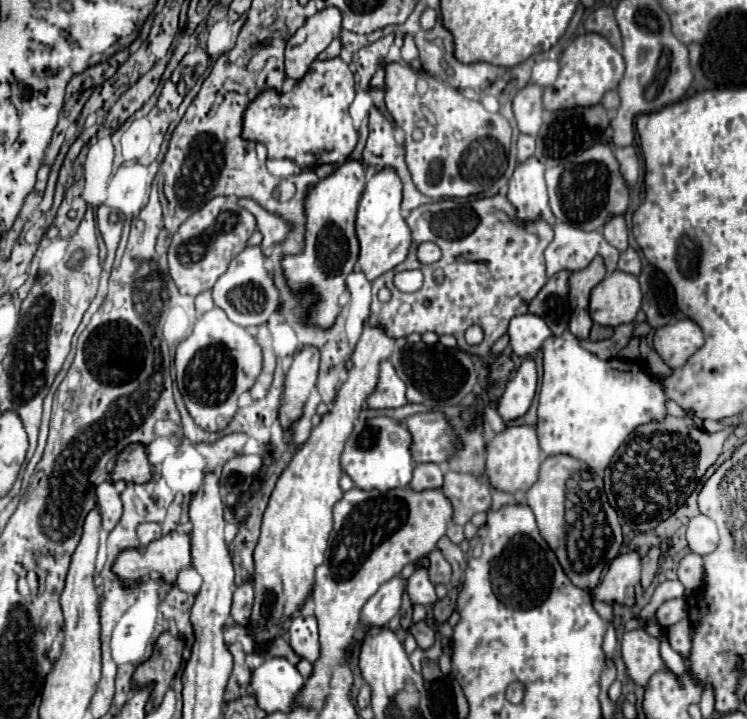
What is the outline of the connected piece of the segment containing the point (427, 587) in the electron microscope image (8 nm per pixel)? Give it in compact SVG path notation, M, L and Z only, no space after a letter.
M417 565L417 569L413 571L413 575L407 581L407 593L411 597L413 603L421 603L421 605L433 605L437 601L437 593L435 593L435 585L429 581L427 577L427 567L425 565Z

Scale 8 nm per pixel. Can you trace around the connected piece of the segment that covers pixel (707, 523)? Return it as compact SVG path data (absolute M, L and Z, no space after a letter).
M697 515L689 521L689 525L687 525L687 543L689 543L689 549L693 553L707 555L717 547L717 541L719 541L717 527L709 517Z

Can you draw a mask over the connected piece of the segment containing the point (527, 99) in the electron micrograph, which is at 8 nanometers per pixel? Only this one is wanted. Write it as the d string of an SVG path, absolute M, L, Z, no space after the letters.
M529 83L513 99L513 113L515 113L517 127L521 133L535 135L541 125L541 115L543 115L541 91L543 89L539 85Z

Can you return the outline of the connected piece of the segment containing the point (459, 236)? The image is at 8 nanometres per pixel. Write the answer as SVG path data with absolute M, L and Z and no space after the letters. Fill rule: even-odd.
M441 199L437 203L429 203L417 207L409 213L407 225L413 233L411 253L407 261L399 267L383 273L377 281L373 281L373 303L369 325L381 327L393 339L407 337L411 333L427 333L435 331L437 335L455 335L459 349L483 357L491 351L491 345L507 333L509 319L515 315L527 313L529 303L547 283L545 275L545 243L539 235L529 233L525 223L509 217L507 211L487 211L493 201L487 199L485 205L473 205L471 199ZM467 205L467 219L463 215L463 207ZM477 213L477 217L475 217ZM423 241L433 241L441 249L441 259L431 265L421 265L417 259L417 247ZM405 269L419 269L425 275L425 283L415 293L401 293L393 285L393 277ZM381 287L391 291L389 303L377 301L377 291ZM429 299L431 307L425 307L423 301ZM469 325L479 325L485 331L485 339L481 345L471 347L465 343L465 331Z

